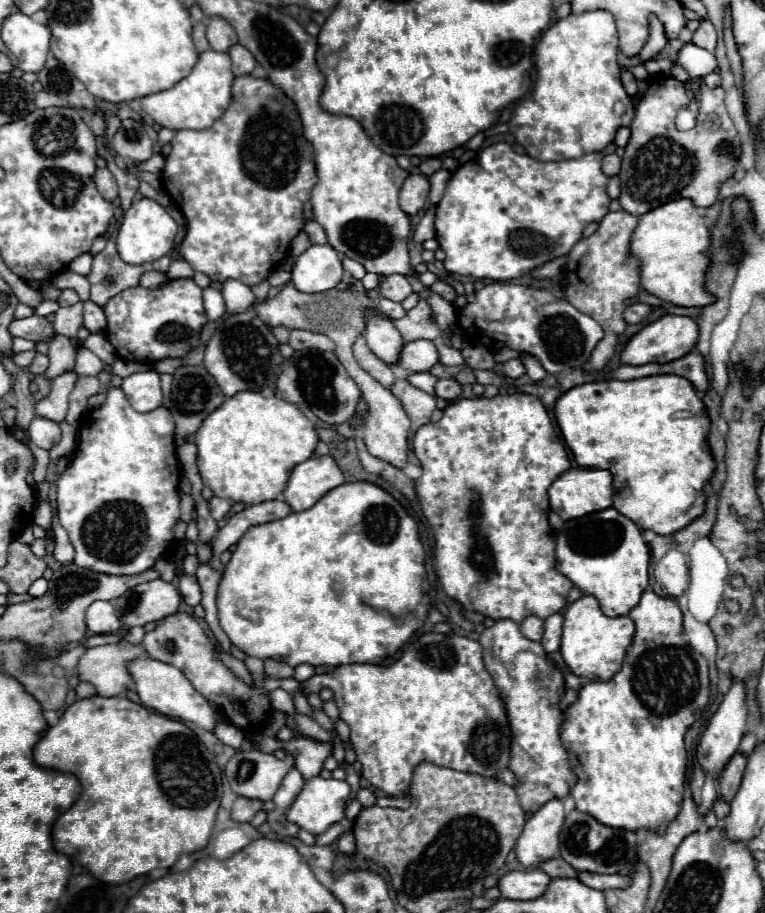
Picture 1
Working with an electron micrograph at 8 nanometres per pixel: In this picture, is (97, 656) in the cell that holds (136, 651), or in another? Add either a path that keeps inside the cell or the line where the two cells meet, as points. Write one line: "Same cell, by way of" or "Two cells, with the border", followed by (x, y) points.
Same cell, by way of (116, 654)

